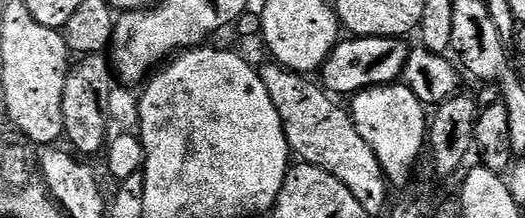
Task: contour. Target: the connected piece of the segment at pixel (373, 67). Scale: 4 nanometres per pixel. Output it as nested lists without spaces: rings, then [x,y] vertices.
[[[346,37],[338,41],[319,71],[320,85],[330,95],[352,96],[372,86],[388,86],[402,77],[407,49],[400,37],[362,38]]]

